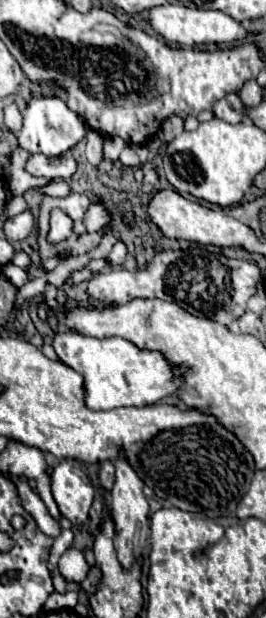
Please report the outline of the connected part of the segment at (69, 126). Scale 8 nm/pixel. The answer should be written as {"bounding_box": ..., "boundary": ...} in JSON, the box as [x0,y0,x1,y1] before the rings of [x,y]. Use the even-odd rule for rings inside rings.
{"bounding_box":[18,95,88,157],"boundary":[[[38,95],[30,97],[24,109],[24,129],[18,133],[18,143],[28,153],[42,153],[46,157],[60,157],[76,143],[80,143],[88,133],[86,121],[74,113],[60,97]]]}

